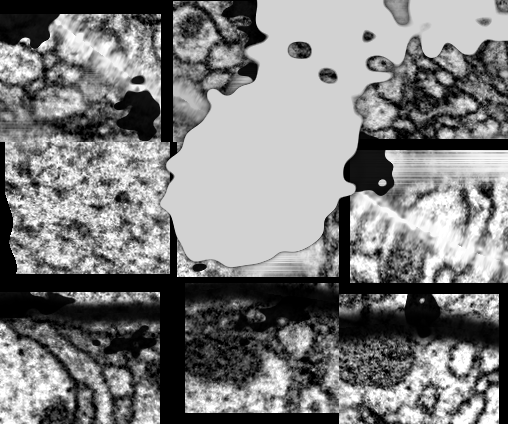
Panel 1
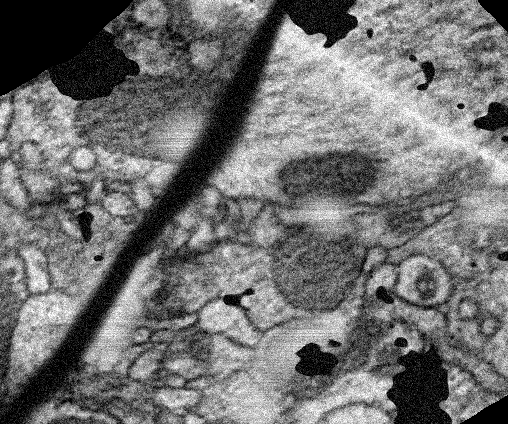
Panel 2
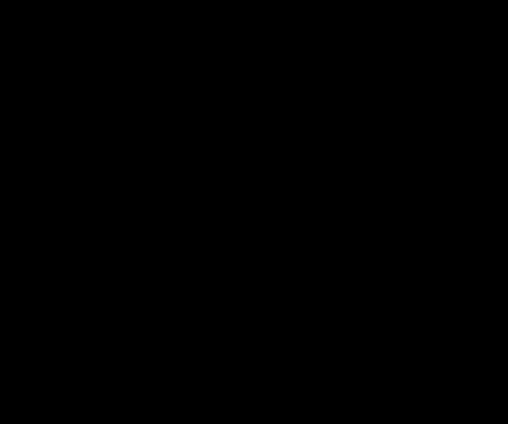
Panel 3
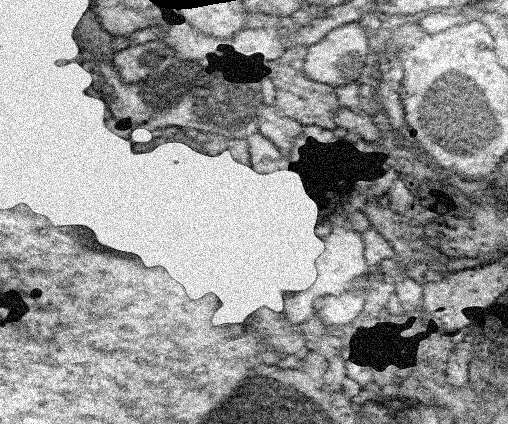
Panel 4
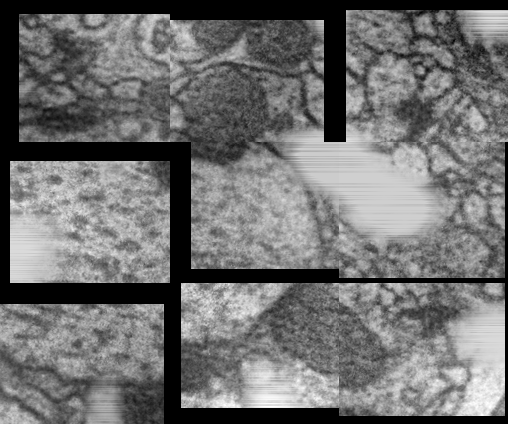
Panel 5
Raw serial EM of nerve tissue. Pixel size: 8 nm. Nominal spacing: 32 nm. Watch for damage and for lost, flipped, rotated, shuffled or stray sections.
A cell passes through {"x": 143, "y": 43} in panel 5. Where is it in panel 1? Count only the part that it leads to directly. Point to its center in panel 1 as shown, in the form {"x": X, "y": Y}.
{"x": 192, "y": 32}

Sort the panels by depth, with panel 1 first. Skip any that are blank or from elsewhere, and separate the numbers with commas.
1, 2, 4, 5

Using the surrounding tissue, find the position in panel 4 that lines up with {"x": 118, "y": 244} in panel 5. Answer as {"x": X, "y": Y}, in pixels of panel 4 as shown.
{"x": 39, "y": 307}

